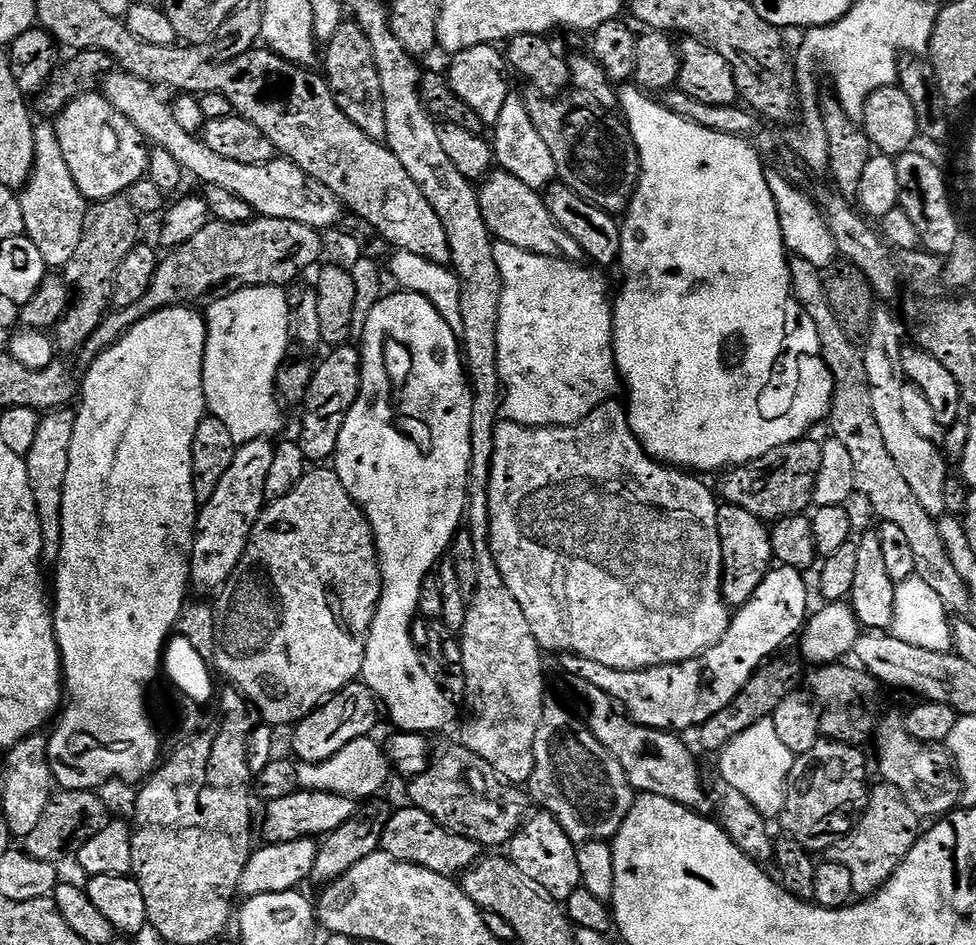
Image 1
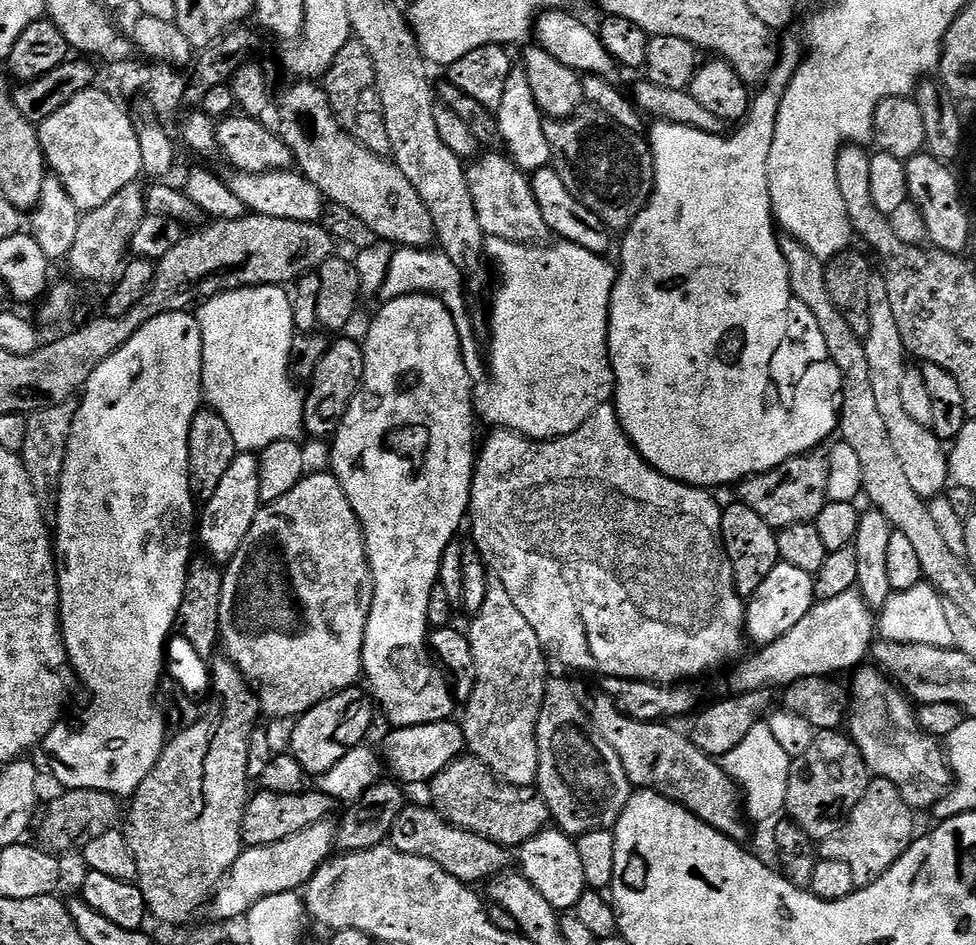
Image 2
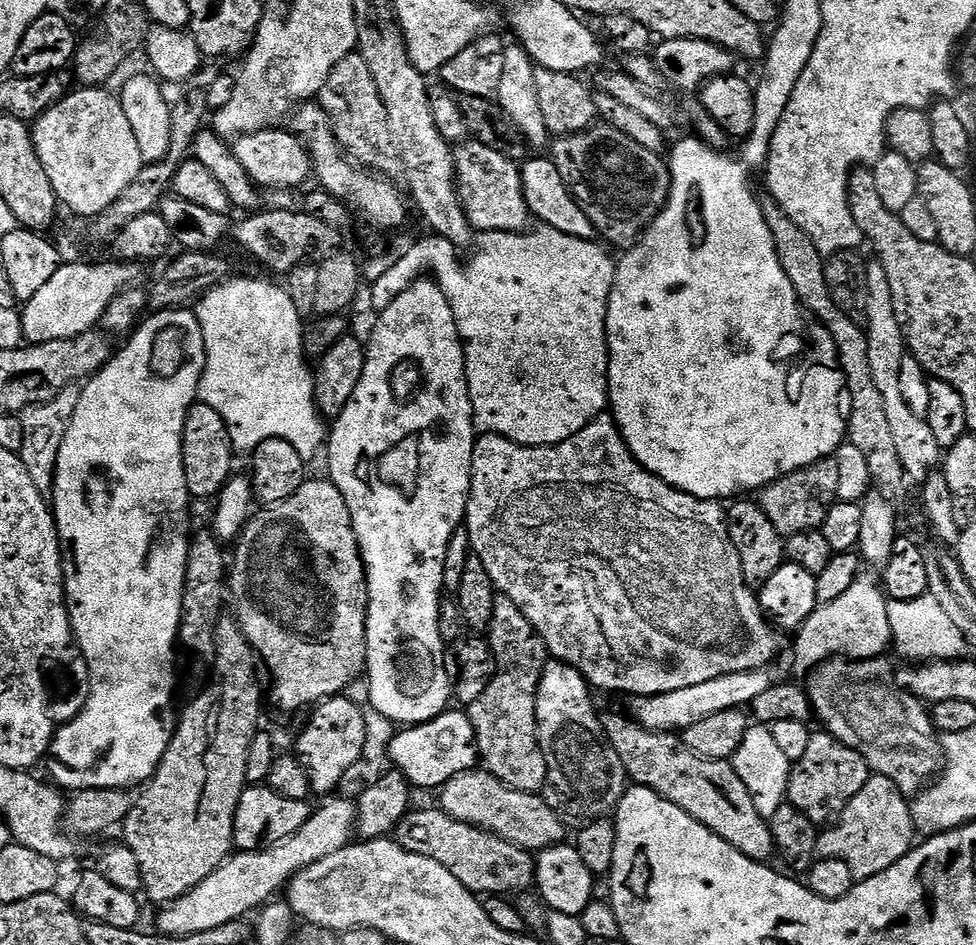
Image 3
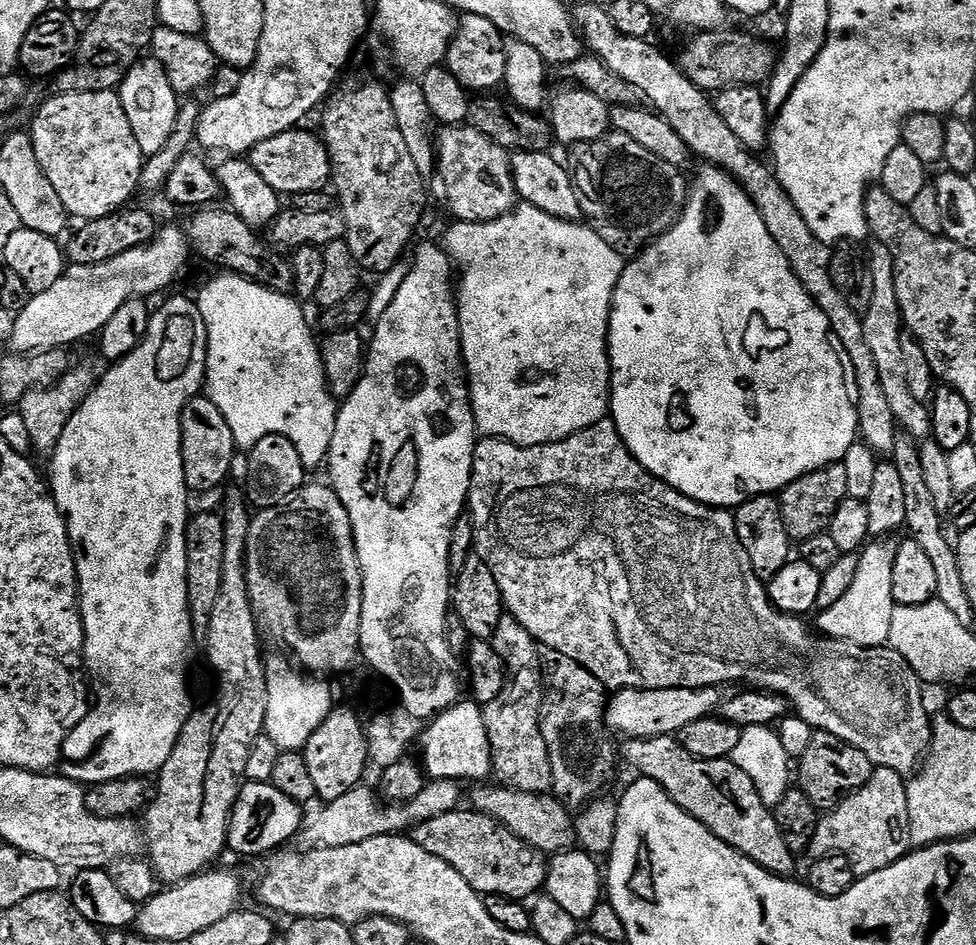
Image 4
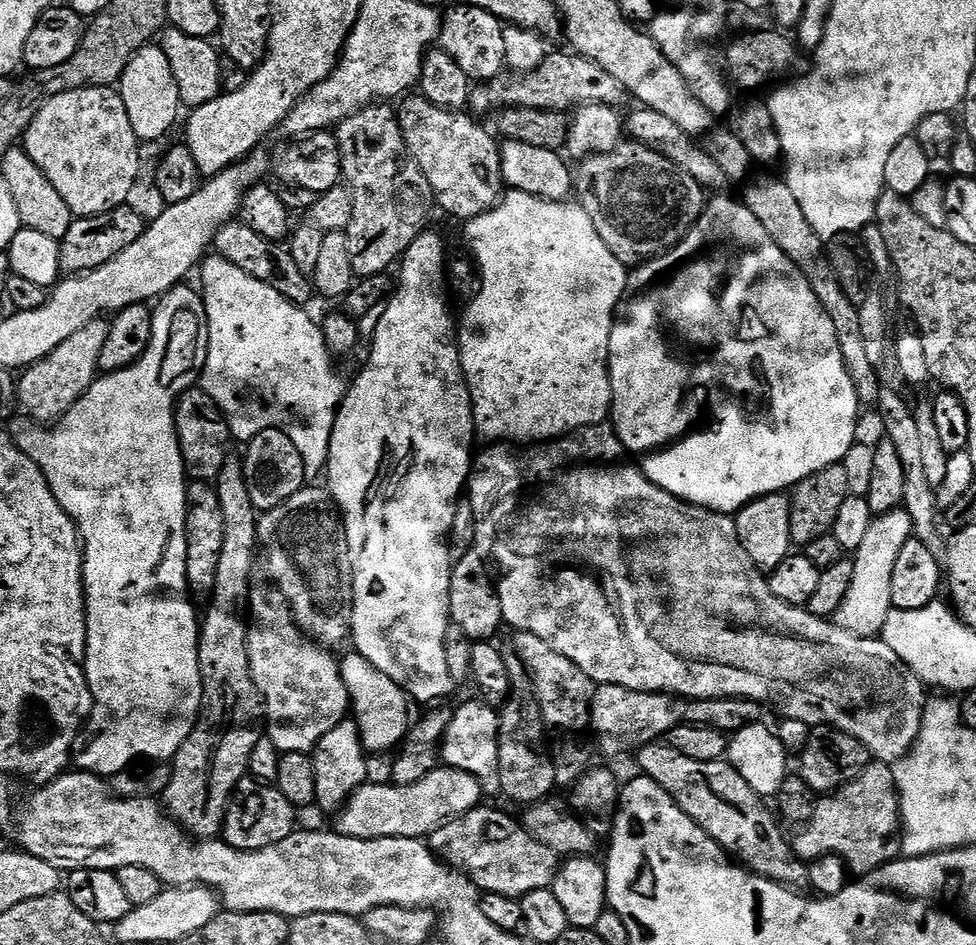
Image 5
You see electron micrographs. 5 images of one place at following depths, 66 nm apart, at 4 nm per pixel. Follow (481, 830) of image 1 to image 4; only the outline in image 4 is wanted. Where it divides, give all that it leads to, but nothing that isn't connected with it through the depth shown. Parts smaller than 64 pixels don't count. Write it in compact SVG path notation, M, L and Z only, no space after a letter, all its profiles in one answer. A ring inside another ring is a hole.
M484 782L473 788L476 789L472 792L471 807L475 811L485 812L490 818L502 822L502 826L518 834L522 842L534 846L539 852L566 852L576 844L573 813L555 796L543 792L516 792L513 788L497 786L492 782Z

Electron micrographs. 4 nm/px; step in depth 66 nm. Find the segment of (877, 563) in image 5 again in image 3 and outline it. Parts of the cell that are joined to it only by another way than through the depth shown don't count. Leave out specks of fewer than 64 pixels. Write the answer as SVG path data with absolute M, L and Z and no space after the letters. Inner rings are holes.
M862 574L854 582L854 586L850 586L850 590L846 590L846 594L842 594L842 598L834 598L832 604L822 604L816 607L810 614L810 618L806 618L806 622L800 625L796 641L792 644L792 664L798 671L807 673L809 670L815 669L823 660L828 660L831 656L849 656L847 659L852 662L866 662L871 658L883 657L883 652L890 648L892 639L892 631L890 630L890 622L888 618L888 605L890 601L882 587L881 581L876 580L868 574Z

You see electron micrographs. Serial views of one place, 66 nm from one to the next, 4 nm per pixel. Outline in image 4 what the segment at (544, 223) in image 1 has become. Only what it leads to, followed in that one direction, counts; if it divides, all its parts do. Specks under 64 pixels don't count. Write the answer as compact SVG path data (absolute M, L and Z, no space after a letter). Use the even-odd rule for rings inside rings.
M444 126L434 140L438 176L444 183L448 208L460 222L490 222L518 203L510 153L471 126Z

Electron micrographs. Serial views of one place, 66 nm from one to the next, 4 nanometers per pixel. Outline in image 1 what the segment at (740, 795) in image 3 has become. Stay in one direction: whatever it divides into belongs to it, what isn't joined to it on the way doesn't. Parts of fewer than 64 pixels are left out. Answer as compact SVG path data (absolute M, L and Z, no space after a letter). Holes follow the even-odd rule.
M579 678L567 682L568 692L573 702L580 707L578 712L584 723L594 738L598 738L598 742L602 742L602 746L614 754L637 793L670 798L684 808L703 809L704 780L700 777L700 768L691 750L680 741L683 739L679 735L636 724L623 711L618 710L614 701L602 694L598 686L590 686L590 682Z

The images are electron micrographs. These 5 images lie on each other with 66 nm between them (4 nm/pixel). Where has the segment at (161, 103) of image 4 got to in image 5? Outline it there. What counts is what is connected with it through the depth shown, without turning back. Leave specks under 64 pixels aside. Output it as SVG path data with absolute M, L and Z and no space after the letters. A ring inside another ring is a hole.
M156 42L144 45L133 54L126 70L120 75L118 91L130 117L130 126L134 126L134 134L142 142L162 139L175 126L182 111L170 62Z

